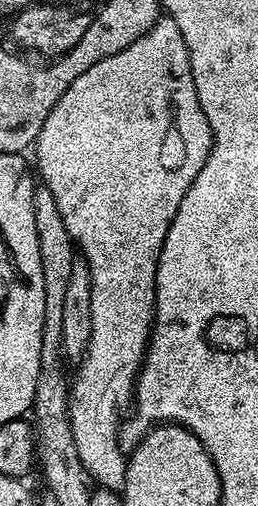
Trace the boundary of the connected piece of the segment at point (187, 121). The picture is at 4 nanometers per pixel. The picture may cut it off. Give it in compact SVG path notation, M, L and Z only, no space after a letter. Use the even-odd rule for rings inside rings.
M169 17L159 19L155 27L148 29L148 33L144 33L144 37L140 37L138 41L132 41L132 45L128 45L128 49L124 49L120 53L112 53L112 57L104 57L104 61L96 61L96 65L92 65L92 69L88 69L81 77L76 77L76 81L72 81L70 88L64 92L64 97L60 97L60 101L56 101L56 105L52 105L52 113L48 113L48 121L44 121L44 129L40 129L40 133L38 134L36 144L36 152L38 151L38 167L36 163L37 174L40 176L40 179L40 174L42 174L41 182L52 193L52 197L56 197L56 209L60 209L60 217L64 217L64 225L68 229L71 239L74 240L77 250L84 256L87 265L90 266L90 280L92 281L92 337L90 338L90 344L88 345L85 355L83 355L80 360L80 366L82 366L82 368L79 369L78 376L73 376L70 384L70 424L72 425L72 441L76 441L76 453L84 465L87 476L89 476L98 487L118 489L121 488L122 483L126 480L127 456L118 444L120 420L123 418L122 406L124 406L126 402L127 406L127 404L134 399L134 384L138 377L138 370L142 368L142 359L146 356L146 344L150 341L150 328L154 325L154 286L156 285L156 265L160 257L160 249L164 245L164 237L168 237L168 229L172 225L172 217L176 217L176 209L180 209L180 201L184 201L186 190L190 188L192 181L196 181L196 173L200 173L200 169L204 169L204 161L208 161L210 147L213 146L213 144L214 134L208 125L208 117L204 117L204 109L200 109L200 101L196 97L196 85L192 77L192 69L190 68L190 51L184 43L184 37L180 33L176 21Z

